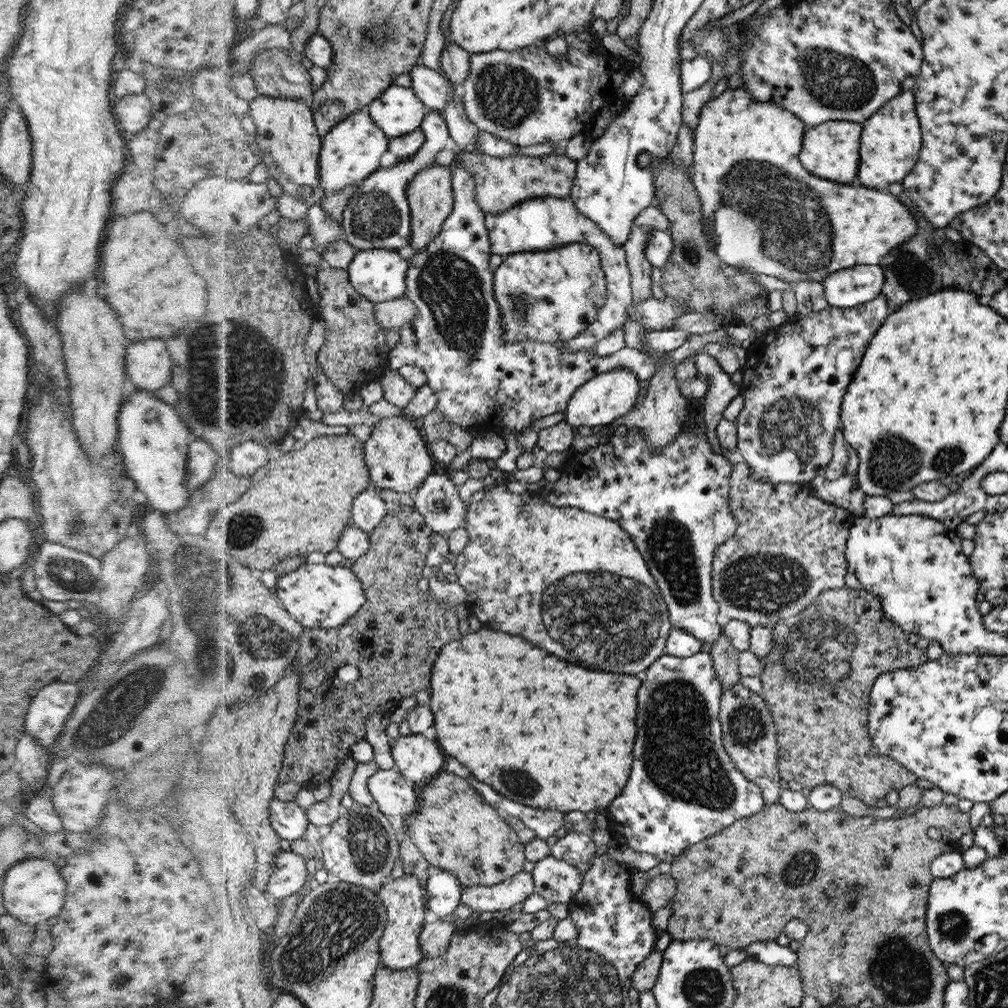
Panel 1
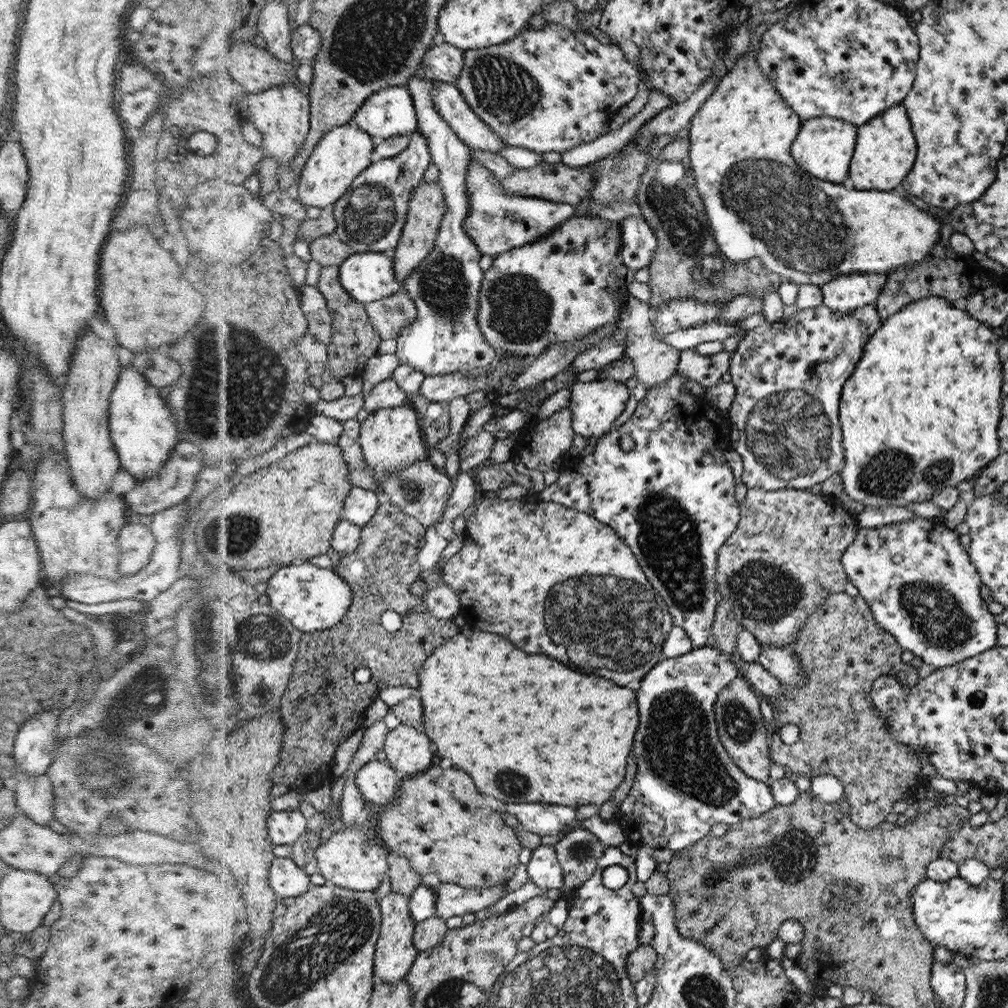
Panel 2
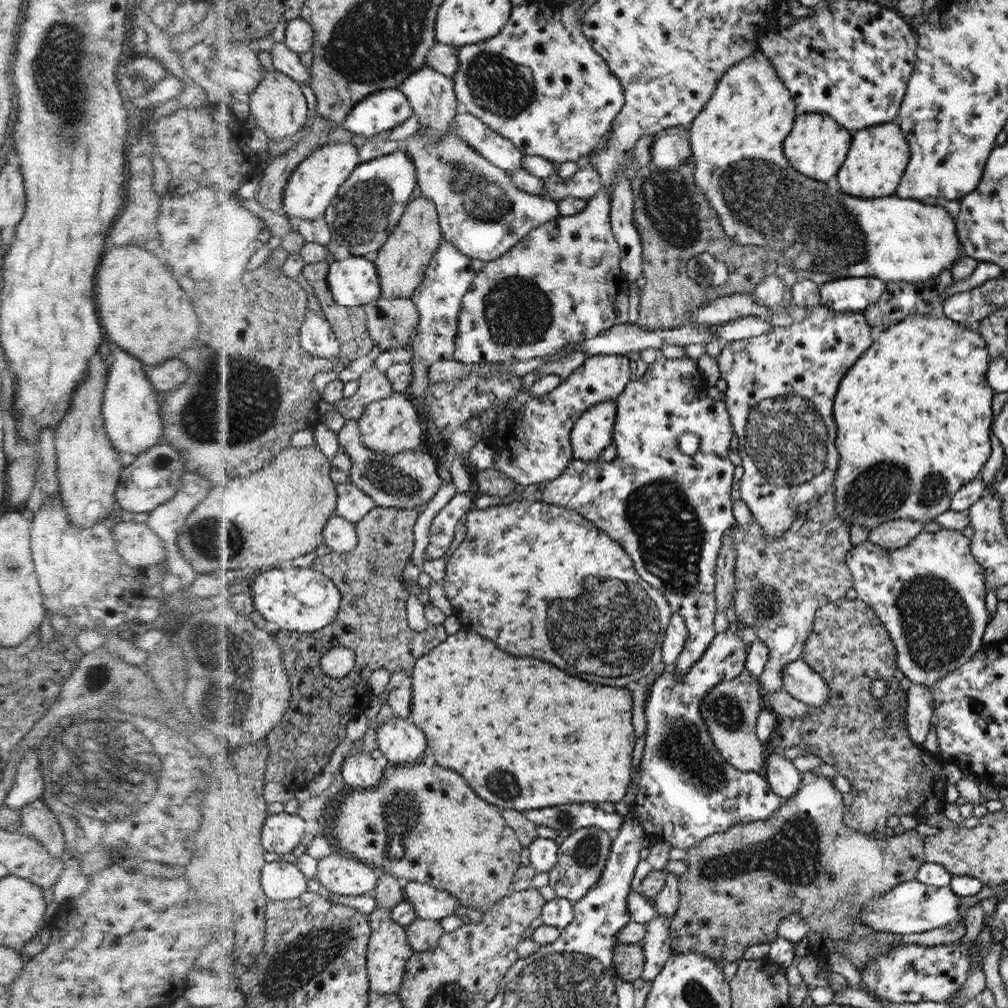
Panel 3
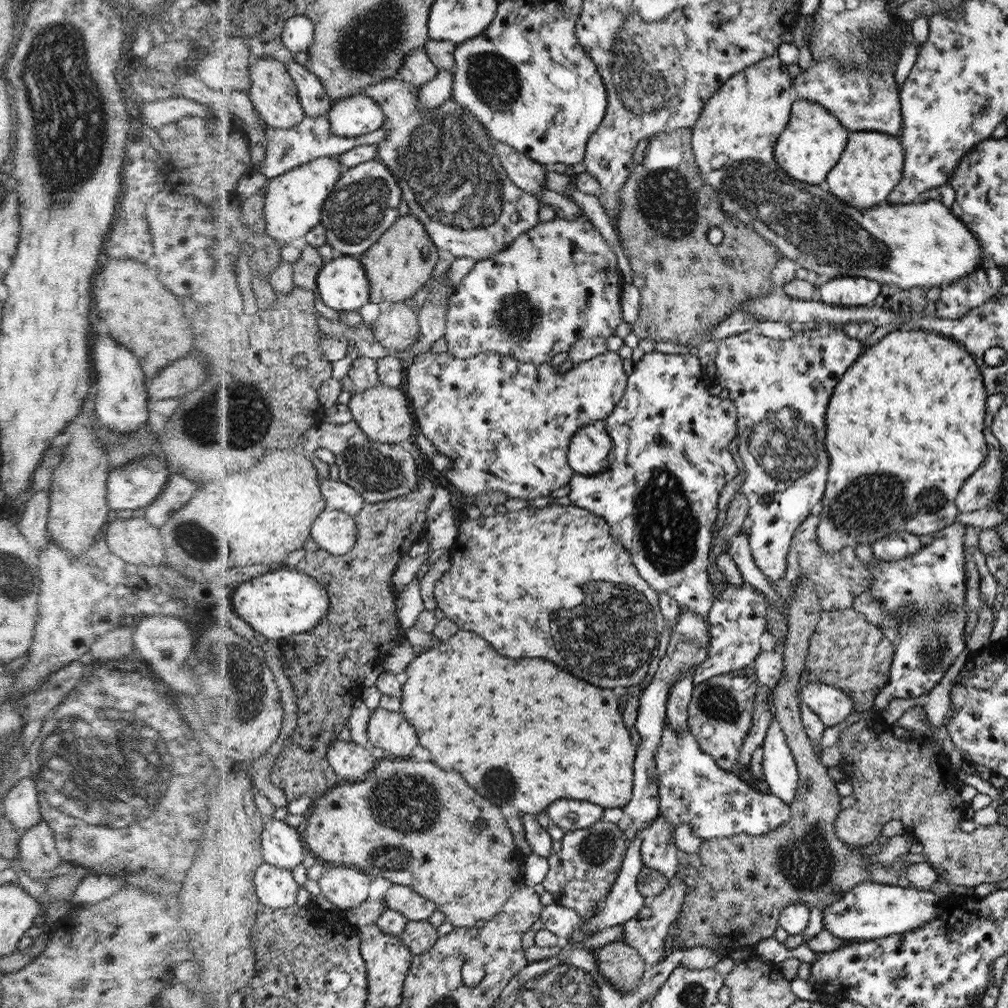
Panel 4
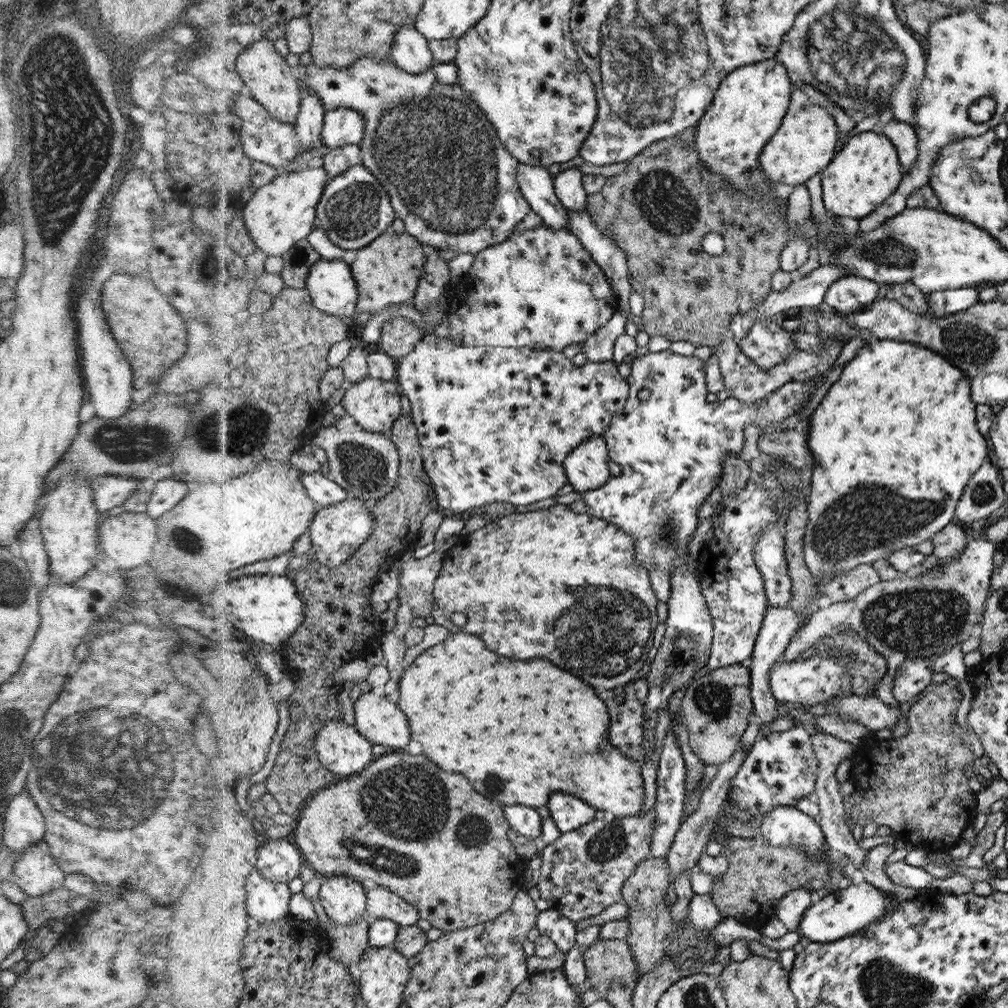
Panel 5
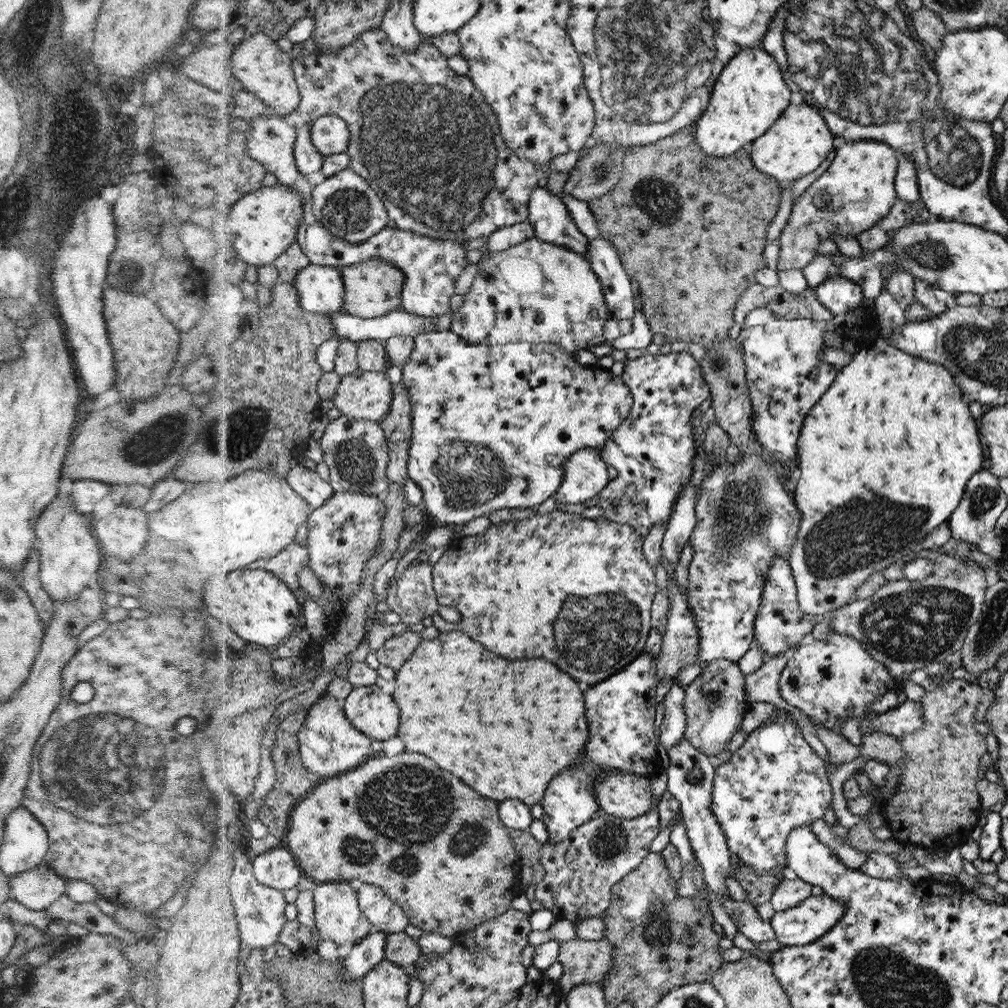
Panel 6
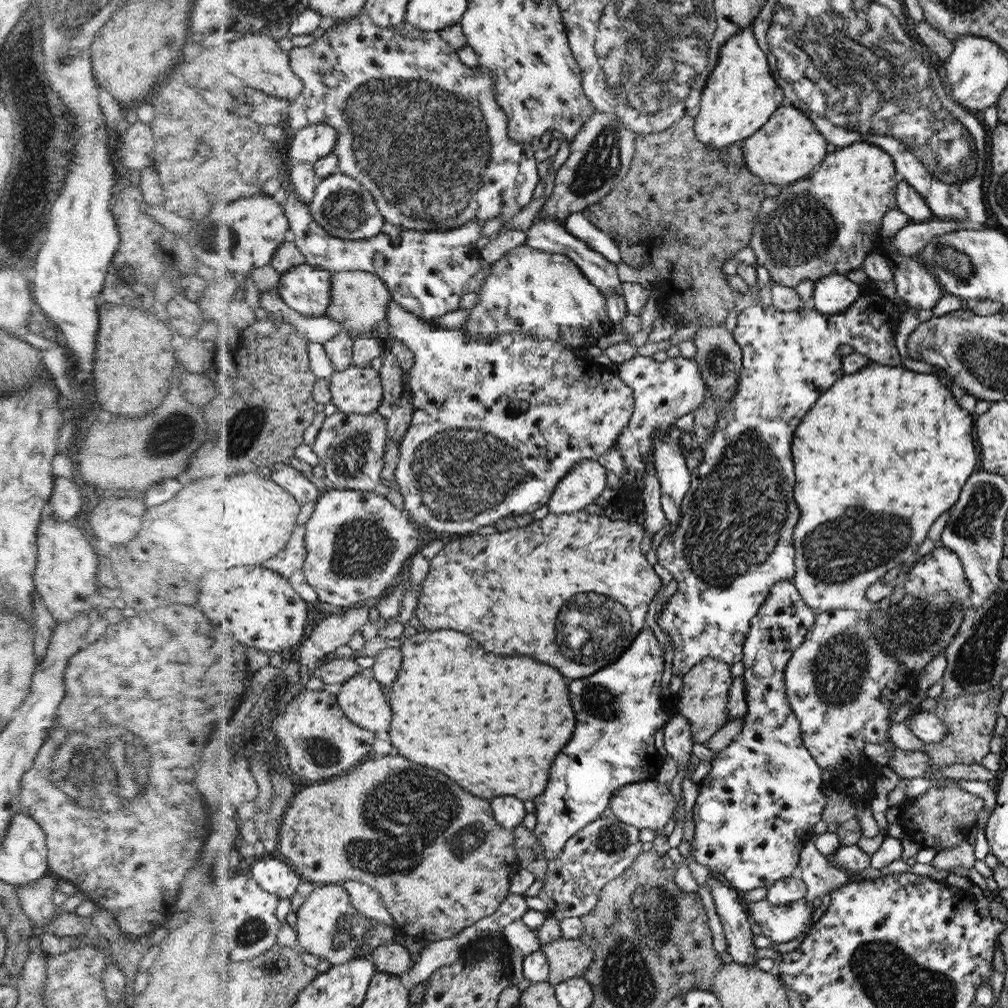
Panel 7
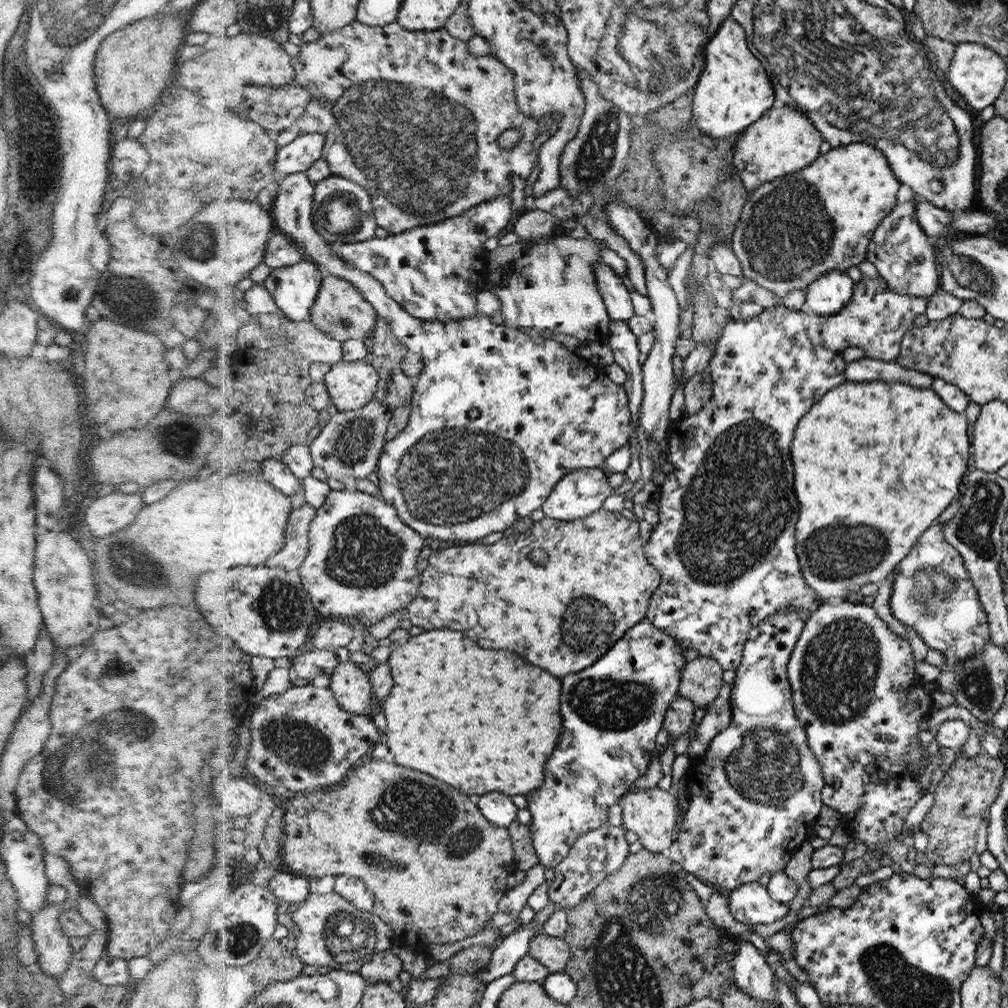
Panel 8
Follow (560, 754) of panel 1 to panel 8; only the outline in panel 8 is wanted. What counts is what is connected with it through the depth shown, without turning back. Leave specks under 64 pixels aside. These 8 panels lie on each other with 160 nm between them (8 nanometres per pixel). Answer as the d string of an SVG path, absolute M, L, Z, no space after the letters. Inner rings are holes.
M440 629L440 630L426 630L424 633L416 635L409 639L406 643L399 643L393 646L389 659L387 663L391 666L392 675L394 675L394 679L396 680L396 686L394 686L394 692L392 692L392 696L390 696L390 700L386 704L388 706L384 706L384 713L388 716L388 732L384 732L384 737L386 738L386 734L390 736L390 740L388 740L387 744L389 745L389 749L391 752L396 754L396 762L398 764L402 764L402 766L408 766L408 768L416 768L416 770L422 770L422 772L426 772L426 774L434 774L436 778L442 778L444 782L450 782L452 786L456 786L456 788L460 788L462 792L466 794L471 794L474 796L478 796L478 794L486 794L486 792L502 792L502 794L523 794L532 793L534 789L540 789L544 782L544 764L546 764L546 760L550 758L550 754L552 754L552 750L556 748L556 740L558 740L558 736L560 736L560 730L562 730L562 716L560 716L560 682L554 678L554 676L550 676L548 672L544 672L544 670L540 670L540 668L536 668L536 666L532 666L532 664L528 664L526 660L522 660L518 654L514 654L514 652L510 652L510 650L484 650L484 648L480 648L474 640L470 640L470 638L466 638L466 634L462 631L452 630L452 629ZM658 786L650 789L640 788L630 794L624 794L622 802L619 802L622 807L622 825L638 834L644 849L654 853L666 853L673 844L672 832L680 814L679 799L672 790L662 790Z

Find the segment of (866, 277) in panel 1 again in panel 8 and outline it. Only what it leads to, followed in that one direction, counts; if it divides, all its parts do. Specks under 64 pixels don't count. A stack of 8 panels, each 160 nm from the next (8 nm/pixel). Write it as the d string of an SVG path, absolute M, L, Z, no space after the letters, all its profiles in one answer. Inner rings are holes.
M845 272L826 273L804 289L804 309L820 316L836 314L852 300L854 286L854 281Z

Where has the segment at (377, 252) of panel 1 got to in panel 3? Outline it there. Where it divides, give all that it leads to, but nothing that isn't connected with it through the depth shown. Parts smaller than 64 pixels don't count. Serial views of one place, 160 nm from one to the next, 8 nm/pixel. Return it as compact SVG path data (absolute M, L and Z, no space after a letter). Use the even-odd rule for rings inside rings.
M352 254L346 260L332 262L330 272L330 286L334 298L344 307L364 308L366 304L372 304L383 298L384 287L381 281L381 272L378 271L378 264L368 260L364 256Z

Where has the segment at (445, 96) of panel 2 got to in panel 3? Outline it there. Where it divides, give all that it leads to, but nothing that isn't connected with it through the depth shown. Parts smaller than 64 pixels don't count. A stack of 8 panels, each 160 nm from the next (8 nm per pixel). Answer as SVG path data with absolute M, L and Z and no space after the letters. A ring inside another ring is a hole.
M461 108L456 122L461 137L474 147L474 150L494 163L494 166L501 167L507 172L522 168L524 157L522 151L518 150L510 139L504 138L503 135L481 122L477 115L470 114L469 111Z

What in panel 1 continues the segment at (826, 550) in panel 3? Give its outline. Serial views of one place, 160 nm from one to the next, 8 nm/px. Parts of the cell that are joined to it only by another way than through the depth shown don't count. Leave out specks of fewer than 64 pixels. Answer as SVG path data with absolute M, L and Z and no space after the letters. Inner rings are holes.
M740 460L734 464L729 490L729 506L737 515L740 524L734 536L717 549L713 561L713 597L721 603L725 620L740 620L755 626L774 627L779 622L791 619L810 606L821 593L844 587L846 568L846 540L852 526L852 514L837 504L826 504L813 495L808 483L792 484L762 482L754 475L749 463Z

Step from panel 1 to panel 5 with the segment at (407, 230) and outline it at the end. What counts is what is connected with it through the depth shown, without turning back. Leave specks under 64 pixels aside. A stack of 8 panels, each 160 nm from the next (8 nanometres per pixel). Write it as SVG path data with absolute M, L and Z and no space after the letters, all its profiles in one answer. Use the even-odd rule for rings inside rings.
M363 162L331 179L318 206L319 228L323 229L334 244L346 250L360 250L372 245L382 235L391 231L398 212L393 196L372 170Z

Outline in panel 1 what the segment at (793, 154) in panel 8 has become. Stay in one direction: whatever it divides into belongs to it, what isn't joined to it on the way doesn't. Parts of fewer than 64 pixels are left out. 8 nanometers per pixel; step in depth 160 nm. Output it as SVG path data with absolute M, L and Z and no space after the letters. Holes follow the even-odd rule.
M828 121L821 125L810 127L806 130L806 150L802 151L802 162L806 162L806 170L814 170L818 178L830 178L831 181L842 184L853 184L852 180L859 174L861 160L860 132L864 128L863 123L850 121Z

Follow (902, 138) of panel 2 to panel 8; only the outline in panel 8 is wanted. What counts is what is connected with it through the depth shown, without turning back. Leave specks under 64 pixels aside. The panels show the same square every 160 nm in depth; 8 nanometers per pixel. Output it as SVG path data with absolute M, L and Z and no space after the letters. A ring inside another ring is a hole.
M858 142L831 148L828 154L822 154L822 158L814 162L814 166L807 168L810 170L785 174L754 189L730 243L742 265L742 277L771 290L777 298L784 298L792 290L804 290L826 273L834 270L846 273L850 267L866 261L873 235L893 212L892 208L897 208L896 194L900 190L900 182L884 151L875 146Z

